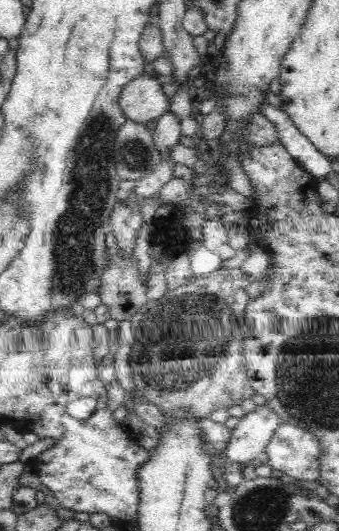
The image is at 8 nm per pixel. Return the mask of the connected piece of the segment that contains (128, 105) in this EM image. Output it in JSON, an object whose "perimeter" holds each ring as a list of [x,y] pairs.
{"perimeter":[[[141,73],[131,80],[120,94],[118,105],[126,118],[144,124],[157,120],[169,107],[158,73]]]}

